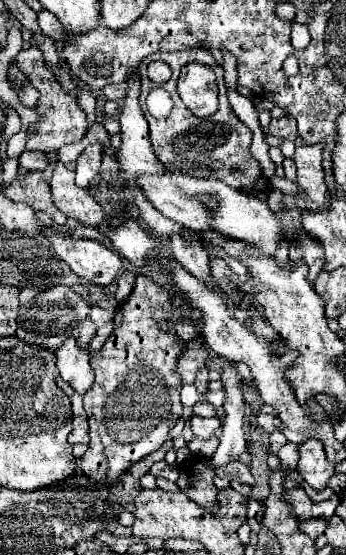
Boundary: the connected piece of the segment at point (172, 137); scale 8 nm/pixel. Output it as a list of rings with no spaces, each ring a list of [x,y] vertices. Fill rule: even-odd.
[[[182,49],[178,53],[154,53],[150,57],[146,57],[146,61],[140,63],[138,67],[138,73],[142,77],[142,93],[140,93],[140,105],[144,109],[144,117],[148,119],[148,125],[150,125],[150,143],[154,145],[154,155],[158,157],[158,161],[166,167],[166,171],[170,173],[184,173],[186,169],[194,167],[206,167],[210,169],[210,177],[212,179],[220,179],[224,181],[226,185],[234,187],[234,189],[242,189],[254,197],[260,197],[262,193],[270,191],[270,183],[264,179],[262,175],[262,167],[260,163],[250,155],[250,143],[252,143],[252,131],[232,113],[232,107],[228,103],[228,97],[226,97],[226,85],[224,85],[224,77],[222,77],[222,67],[216,63],[216,59],[212,57],[210,51],[206,49]],[[154,59],[162,59],[170,65],[172,69],[172,77],[168,83],[164,83],[162,87],[170,93],[172,101],[174,101],[174,109],[170,113],[170,117],[166,119],[154,119],[150,113],[146,113],[146,95],[156,87],[148,75],[146,75],[146,65]],[[186,63],[204,63],[208,67],[214,69],[216,73],[216,83],[218,83],[218,93],[220,93],[220,107],[214,115],[210,117],[196,117],[192,115],[186,105],[180,105],[178,101],[178,91],[176,91],[176,81],[178,81],[178,75],[180,75],[180,69],[186,65]],[[234,165],[238,165],[238,169],[242,169],[242,173],[232,173],[234,171]]]

